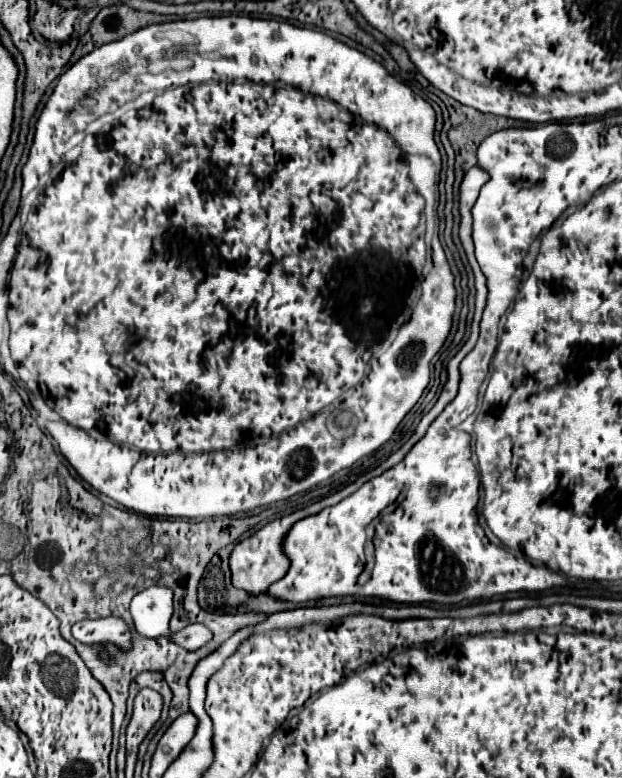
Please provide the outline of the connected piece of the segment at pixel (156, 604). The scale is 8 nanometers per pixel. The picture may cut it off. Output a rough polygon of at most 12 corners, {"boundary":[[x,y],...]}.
{"boundary":[[140,591],[130,603],[144,637],[172,635],[173,591]]}

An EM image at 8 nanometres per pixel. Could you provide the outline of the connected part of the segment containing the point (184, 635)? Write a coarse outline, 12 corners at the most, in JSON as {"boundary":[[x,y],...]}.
{"boundary":[[190,625],[172,639],[196,651],[212,639],[204,625]]}

